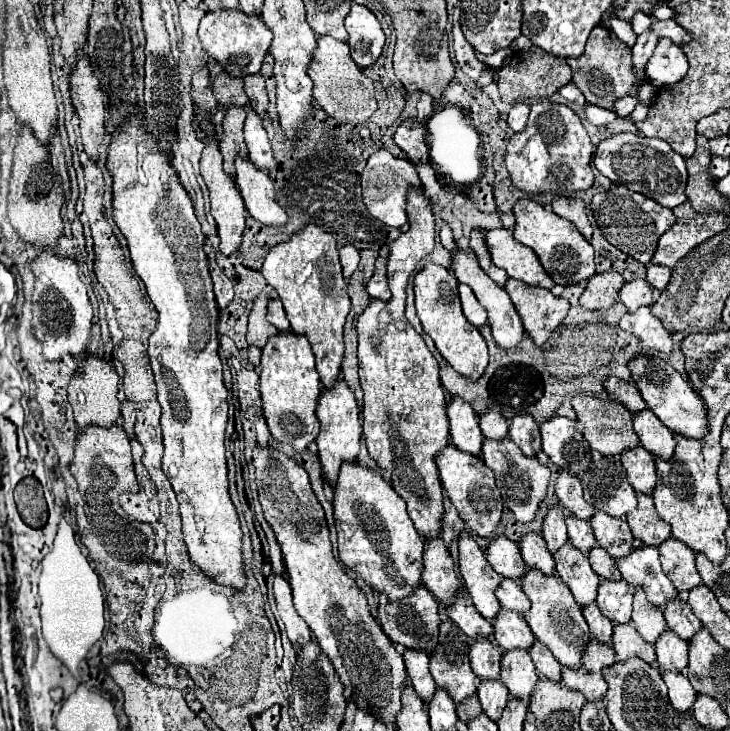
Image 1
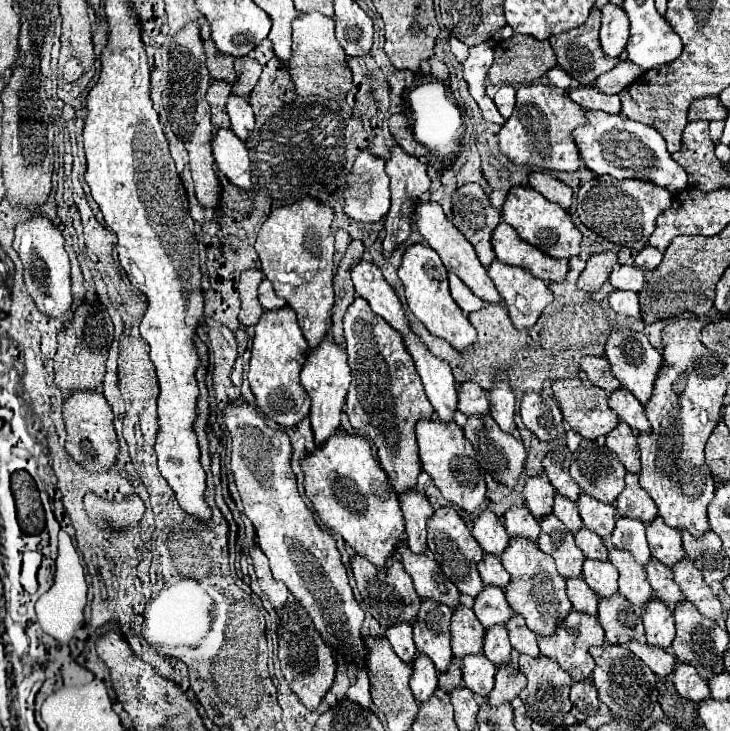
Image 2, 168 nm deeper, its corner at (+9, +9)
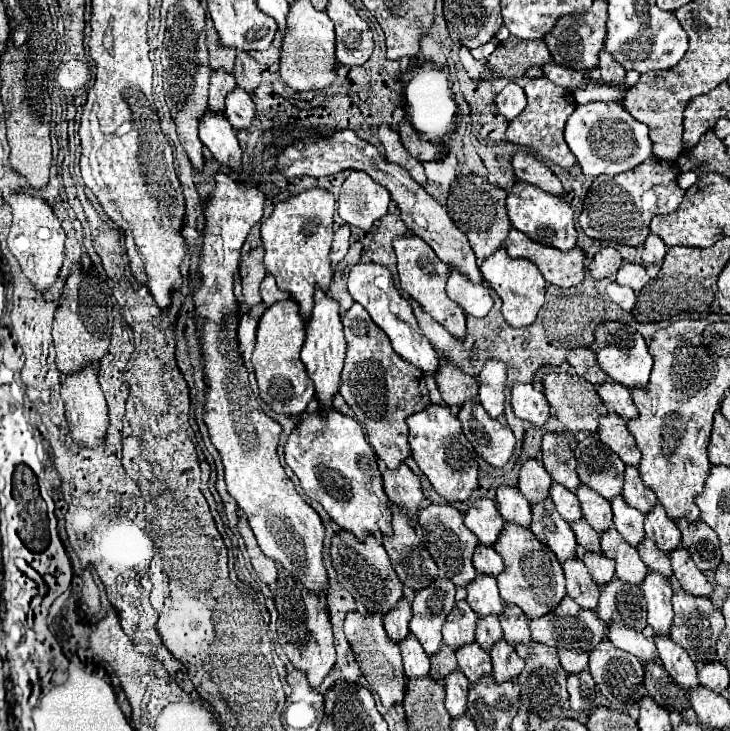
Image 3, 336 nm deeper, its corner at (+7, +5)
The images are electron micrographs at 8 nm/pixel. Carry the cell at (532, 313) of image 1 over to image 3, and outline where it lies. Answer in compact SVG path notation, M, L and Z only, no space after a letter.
M499 248L491 258L487 258L481 264L481 272L483 278L487 280L487 284L499 294L499 298L503 300L503 316L505 320L513 326L513 328L523 328L535 322L539 308L545 302L545 280L541 276L541 272L537 270L537 266L525 258L509 258L507 252L503 248Z

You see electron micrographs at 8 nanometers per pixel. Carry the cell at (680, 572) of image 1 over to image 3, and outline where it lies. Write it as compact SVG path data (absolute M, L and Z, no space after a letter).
M659 504L645 518L645 534L665 554L671 554L673 550L677 550L681 546L681 532L679 532L677 524L671 518L667 518L665 510Z

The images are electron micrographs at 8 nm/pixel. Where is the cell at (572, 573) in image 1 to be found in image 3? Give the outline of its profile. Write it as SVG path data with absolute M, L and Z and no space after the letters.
M547 498L545 502L539 502L539 506L533 506L533 522L531 532L537 536L539 542L549 546L559 562L565 562L569 558L577 556L577 540L567 522L559 516L553 502Z

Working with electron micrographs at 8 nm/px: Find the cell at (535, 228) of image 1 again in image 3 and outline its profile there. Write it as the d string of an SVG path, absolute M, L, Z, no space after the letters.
M515 182L515 186L507 194L507 214L509 214L513 228L527 234L533 242L539 242L545 246L555 246L561 252L563 250L569 252L577 244L573 210L561 196L547 194L541 188L525 184L525 182Z

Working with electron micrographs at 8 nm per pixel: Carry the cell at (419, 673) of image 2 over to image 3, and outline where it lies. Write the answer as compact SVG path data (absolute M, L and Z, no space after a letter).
M409 634L405 638L403 644L399 644L401 654L403 654L403 666L405 666L405 674L407 678L425 678L429 676L429 656L425 654L423 646L417 642L417 638L413 634Z

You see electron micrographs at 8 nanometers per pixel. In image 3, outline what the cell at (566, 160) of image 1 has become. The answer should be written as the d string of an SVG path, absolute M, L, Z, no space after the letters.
M547 78L531 80L525 84L523 90L527 94L527 106L515 120L509 122L509 128L505 132L507 140L511 144L531 148L539 158L543 158L547 162L553 162L561 168L571 168L577 162L577 158L571 154L565 138L563 138L563 128L565 128L567 118L573 114L573 110L577 106L573 92L555 86Z

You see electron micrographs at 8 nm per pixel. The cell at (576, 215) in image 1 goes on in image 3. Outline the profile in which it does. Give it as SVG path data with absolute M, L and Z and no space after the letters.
M519 150L513 156L513 170L519 180L533 184L553 196L563 196L563 186L561 186L559 178L547 168L547 164L541 158L535 158L535 156Z

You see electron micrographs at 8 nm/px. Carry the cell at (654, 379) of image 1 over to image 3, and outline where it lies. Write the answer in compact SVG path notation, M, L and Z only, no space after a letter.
M605 322L595 330L597 344L597 360L603 372L615 382L627 388L645 388L649 382L649 374L653 368L653 356L649 354L649 346L645 338L631 326L623 322Z

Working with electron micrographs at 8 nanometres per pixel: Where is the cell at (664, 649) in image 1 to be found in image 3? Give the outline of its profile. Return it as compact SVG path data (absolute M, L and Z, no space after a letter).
M649 572L643 586L641 586L645 600L647 600L647 624L653 636L669 636L671 622L673 622L673 608L671 608L671 582L655 572Z

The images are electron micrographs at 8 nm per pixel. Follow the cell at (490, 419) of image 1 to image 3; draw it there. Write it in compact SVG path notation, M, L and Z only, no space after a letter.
M445 360L439 370L439 378L435 378L443 400L449 406L463 406L467 400L475 400L479 392L479 382Z

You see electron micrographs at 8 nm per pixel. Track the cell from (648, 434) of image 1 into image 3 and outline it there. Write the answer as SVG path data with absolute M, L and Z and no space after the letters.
M607 378L605 384L601 384L601 386L597 388L597 394L601 396L601 400L603 400L603 404L607 406L607 410L609 410L609 412L613 410L613 412L619 414L625 422L635 420L635 418L639 416L635 404L633 404L631 392L629 392L623 384L617 384L615 380Z

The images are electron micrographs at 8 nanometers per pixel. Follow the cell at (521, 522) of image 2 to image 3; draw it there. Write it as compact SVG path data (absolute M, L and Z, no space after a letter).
M499 486L497 488L497 508L505 522L519 524L523 528L531 526L531 504L523 494L519 494L517 488L511 486Z

